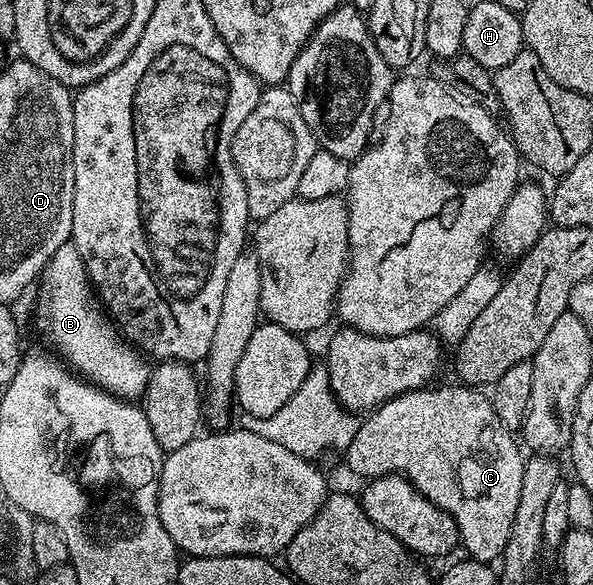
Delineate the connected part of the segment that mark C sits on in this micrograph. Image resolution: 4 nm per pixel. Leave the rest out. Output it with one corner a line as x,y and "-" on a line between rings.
460,383
455,384
456,385
446,385
438,389
432,389
433,387
415,389
412,392
403,393
392,400
388,400
376,410
371,410
359,422
355,437
344,451
344,456
346,456
346,463
349,469
364,477
363,479
380,477
382,474
394,472
405,476
428,501
433,502
455,519
456,526
460,533
461,546
469,552
467,554
475,561
487,561
492,563
495,562
495,558
497,560
503,554
505,545
509,541
510,529
514,523
515,512
518,511
519,492
522,491
522,471
524,470
525,458
524,454
522,455
520,451
521,446
519,442
517,441
516,443
514,439
515,434
513,430
508,429
506,425
502,423
502,419
499,419
498,413
494,411
491,398
479,388
465,386

